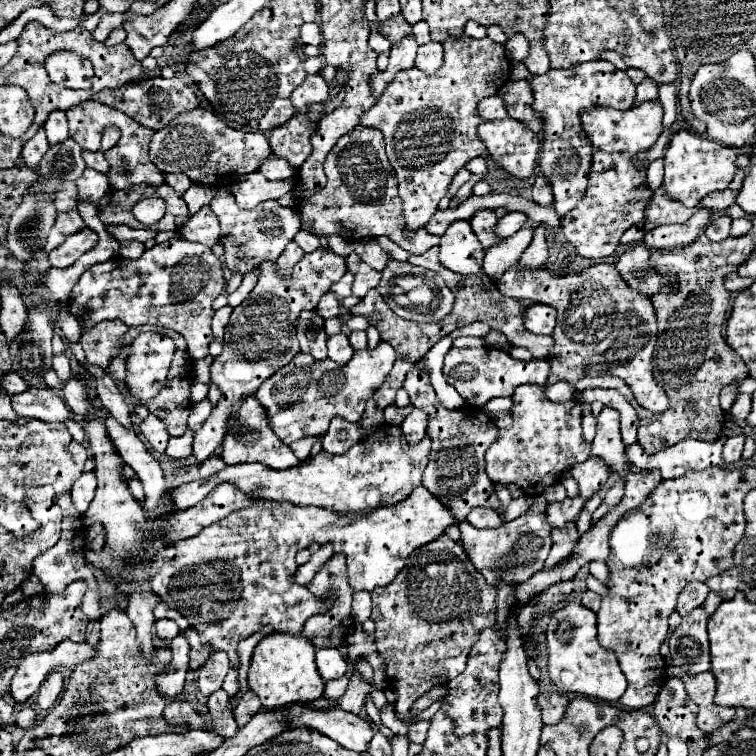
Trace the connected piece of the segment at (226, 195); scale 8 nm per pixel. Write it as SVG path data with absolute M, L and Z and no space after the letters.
M219 189L209 205L221 221L221 243L225 247L225 265L229 267L229 271L247 273L261 261L275 261L299 231L297 213L289 207L281 207L277 201L267 201L257 205L255 209L245 211L237 207L233 193Z

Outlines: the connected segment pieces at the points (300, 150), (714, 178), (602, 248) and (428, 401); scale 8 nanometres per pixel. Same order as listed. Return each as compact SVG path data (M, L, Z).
M313 107L313 111L303 111L301 115L293 115L285 125L277 127L271 131L269 145L277 157L283 157L293 165L295 169L301 167L301 163L307 159L311 151L311 131L309 131L309 121L317 123L323 117L325 109Z
M687 129L677 131L665 151L665 177L661 189L673 201L681 201L685 207L695 207L705 195L713 191L723 191L733 181L737 173L737 149L727 147L705 137L699 137Z
M647 101L639 107L627 109L627 111L617 111L617 109L607 109L607 107L595 107L593 111L583 115L583 125L585 125L585 133L589 135L589 139L593 141L593 167L589 171L589 187L585 197L577 203L575 209L571 209L563 219L561 219L561 227L563 227L563 235L565 239L575 247L575 251L583 257L589 259L603 259L609 257L617 251L619 245L619 237L633 227L635 223L641 223L645 217L645 207L651 203L653 199L653 189L645 183L647 175L645 169L639 163L639 155L645 153L649 147L655 145L655 141L659 139L663 125L663 109L659 105L659 101Z
M417 365L405 377L403 389L407 389L411 403L419 409L425 409L429 415L427 435L431 437L431 455L429 465L423 475L423 485L441 499L447 507L453 507L457 521L465 519L473 507L491 507L499 509L499 499L495 495L495 485L485 475L485 451L497 439L499 427L495 419L483 407L459 407L459 409L445 409L435 397L435 391L429 383L427 373Z

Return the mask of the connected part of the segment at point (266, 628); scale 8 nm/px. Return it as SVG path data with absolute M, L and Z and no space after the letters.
M263 625L257 633L241 639L241 643L237 645L237 655L239 655L239 677L237 677L237 683L239 683L239 691L229 697L229 709L233 711L241 699L241 695L249 689L249 683L247 683L247 673L249 673L249 665L251 665L251 655L253 655L253 649L257 647L257 643L267 635L267 633L273 633L273 627L271 625Z

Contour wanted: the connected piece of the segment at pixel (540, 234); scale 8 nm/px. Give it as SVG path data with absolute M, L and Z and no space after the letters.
M541 227L535 229L535 235L533 235L533 245L529 245L521 259L519 259L519 265L523 269L543 269L545 263L547 263L547 257L549 257L549 251L547 251L547 241L545 241L545 231Z

